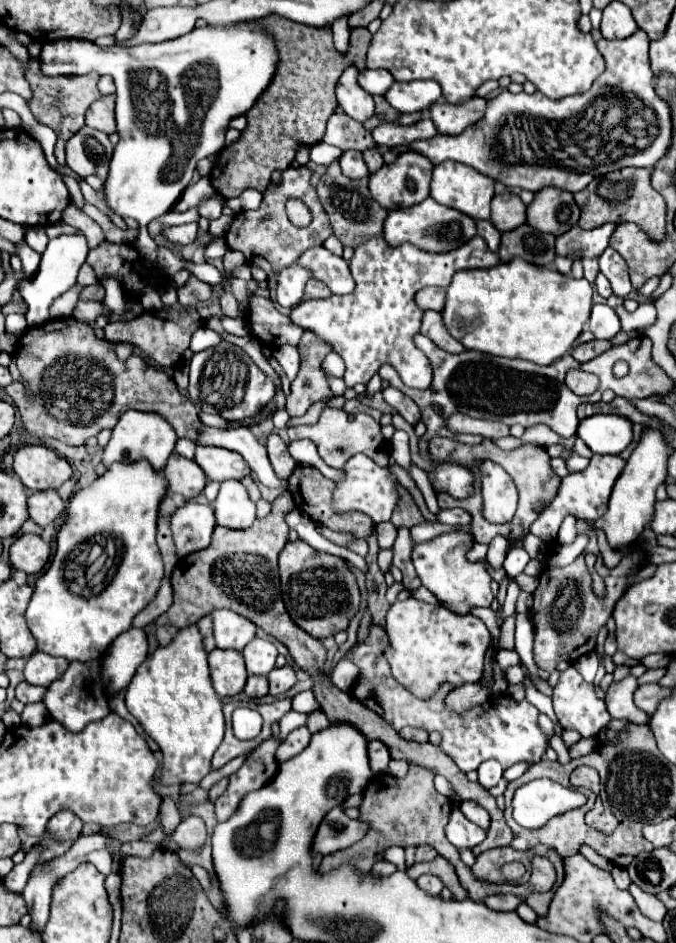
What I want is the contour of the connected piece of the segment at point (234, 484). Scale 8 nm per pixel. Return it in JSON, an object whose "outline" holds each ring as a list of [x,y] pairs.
{"outline":[[[222,481],[220,493],[212,503],[216,521],[222,527],[246,529],[256,519],[256,503],[248,497],[246,487],[240,481]]]}

